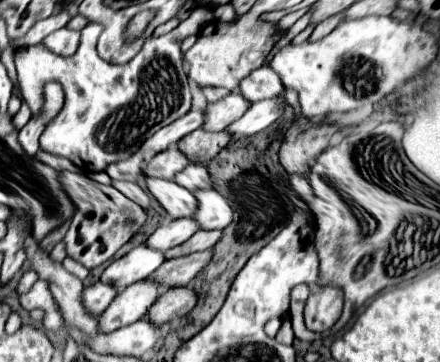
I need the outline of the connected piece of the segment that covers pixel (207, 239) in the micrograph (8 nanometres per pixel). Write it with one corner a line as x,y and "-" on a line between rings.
198,231
188,241
184,241
182,245
178,245
174,249
168,249
164,253
164,257
174,259
174,257
184,257
184,255
190,255
190,253
196,253
196,251
206,251
218,241
220,235
222,235
220,231

